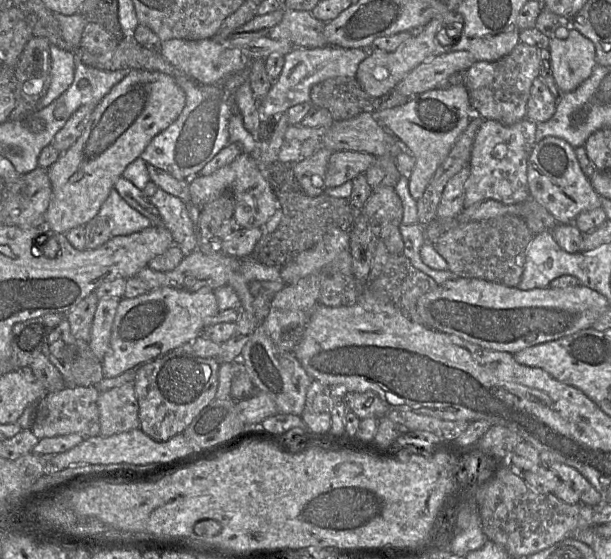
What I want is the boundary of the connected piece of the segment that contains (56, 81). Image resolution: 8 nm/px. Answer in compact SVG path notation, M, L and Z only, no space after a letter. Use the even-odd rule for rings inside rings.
M50 43L50 84L36 111L48 106L62 95L74 79L74 54Z

